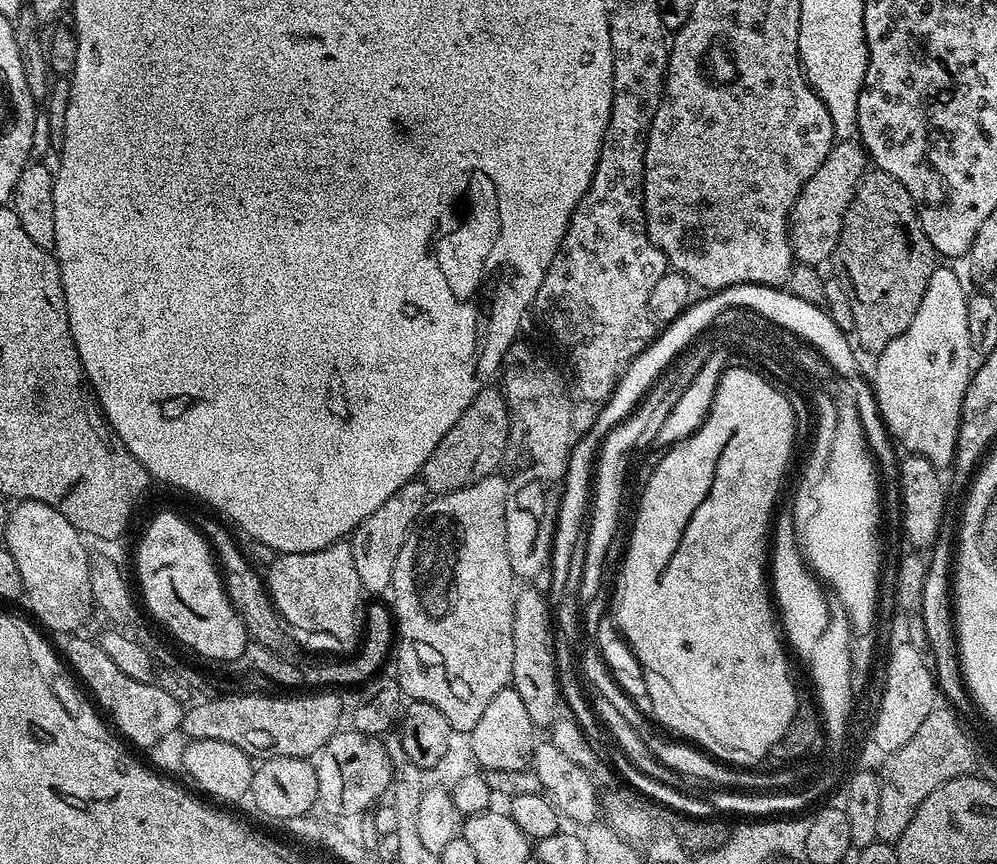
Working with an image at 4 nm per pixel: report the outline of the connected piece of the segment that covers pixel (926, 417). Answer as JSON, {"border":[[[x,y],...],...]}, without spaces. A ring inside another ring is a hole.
{"border":[[[937,266],[926,286],[926,294],[922,294],[918,314],[914,314],[910,326],[906,326],[906,330],[902,330],[902,334],[898,334],[898,338],[894,338],[894,342],[890,342],[886,350],[882,350],[875,357],[874,387],[888,432],[905,453],[926,458],[940,470],[947,469],[956,459],[960,411],[968,379],[974,371],[970,330],[966,327],[968,297],[969,293],[964,292],[963,282],[950,269]]]}

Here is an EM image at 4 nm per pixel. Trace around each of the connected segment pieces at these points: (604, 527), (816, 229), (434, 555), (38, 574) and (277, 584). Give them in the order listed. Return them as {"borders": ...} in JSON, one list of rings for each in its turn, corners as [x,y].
{"borders":[[[[635,411],[633,415],[636,420],[632,418],[632,424],[628,424],[624,432],[615,432],[612,440],[607,437],[600,445],[598,463],[594,468],[594,491],[590,501],[590,515],[586,520],[586,535],[582,540],[584,563],[581,563],[578,568],[582,572],[579,599],[584,602],[594,599],[604,584],[606,552],[609,549],[610,540],[614,538],[616,530],[622,524],[620,523],[620,503],[624,500],[624,475],[628,472],[628,461],[630,461],[630,454],[624,448],[631,453],[633,450],[628,447],[628,444],[635,449],[646,436],[646,434],[638,434],[638,414]]],[[[841,140],[833,143],[830,154],[826,154],[826,162],[822,162],[822,166],[814,170],[810,182],[802,186],[802,194],[798,194],[792,212],[788,215],[788,241],[792,244],[793,257],[799,263],[824,266],[831,261],[833,245],[816,244],[816,240],[832,242],[840,235],[846,210],[869,164],[868,153],[856,140]]],[[[485,480],[477,488],[454,490],[437,495],[425,504],[422,514],[417,518],[412,533],[402,542],[402,550],[398,550],[398,562],[394,562],[394,578],[390,589],[390,608],[394,613],[394,628],[398,633],[398,643],[394,648],[396,669],[394,675],[400,681],[401,693],[409,701],[421,700],[430,702],[430,706],[438,706],[442,714],[446,714],[446,722],[450,722],[453,733],[470,734],[474,726],[478,726],[478,718],[490,706],[490,698],[498,694],[498,690],[509,687],[514,670],[514,606],[516,605],[517,581],[512,574],[510,554],[506,546],[506,521],[503,519],[504,485],[497,480]]],[[[21,500],[8,513],[8,525],[2,533],[3,547],[14,554],[14,563],[22,574],[26,604],[32,607],[35,619],[41,625],[45,624],[52,632],[59,634],[76,634],[88,620],[88,615],[94,612],[91,592],[91,566],[89,564],[89,549],[84,548],[85,537],[73,524],[54,506],[43,504],[37,500]]],[[[337,542],[322,550],[313,552],[285,552],[277,555],[276,561],[266,569],[266,583],[272,601],[284,617],[284,623],[293,629],[301,628],[304,632],[321,632],[324,636],[333,636],[340,644],[359,645],[362,640],[362,604],[360,599],[366,596],[360,585],[358,570],[354,566],[352,545],[348,542]]]]}

